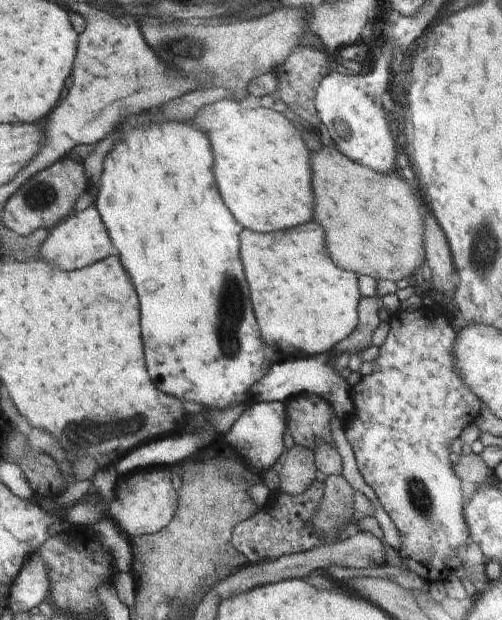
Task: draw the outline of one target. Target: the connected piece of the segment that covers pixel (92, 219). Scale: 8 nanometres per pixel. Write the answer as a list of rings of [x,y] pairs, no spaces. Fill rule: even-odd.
[[[93,204],[83,212],[73,213],[51,230],[48,239],[42,244],[39,259],[71,272],[94,265],[110,255],[119,255],[119,251],[106,229],[101,213]]]

